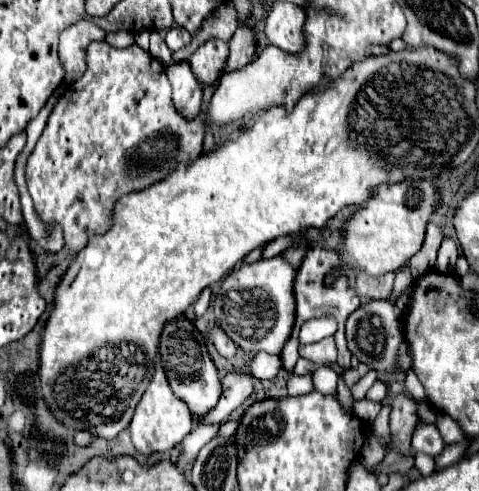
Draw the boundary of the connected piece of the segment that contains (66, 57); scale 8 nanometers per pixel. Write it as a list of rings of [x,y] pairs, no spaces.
[[[90,20],[76,22],[60,34],[60,60],[66,66],[66,84],[76,82],[84,74],[84,54],[94,40],[104,40],[104,30]]]

